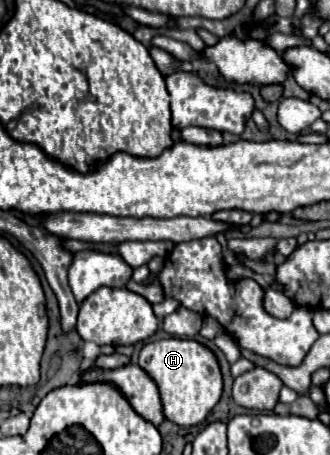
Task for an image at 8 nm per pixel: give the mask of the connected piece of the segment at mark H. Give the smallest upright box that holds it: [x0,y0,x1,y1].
[138,337,222,427]

